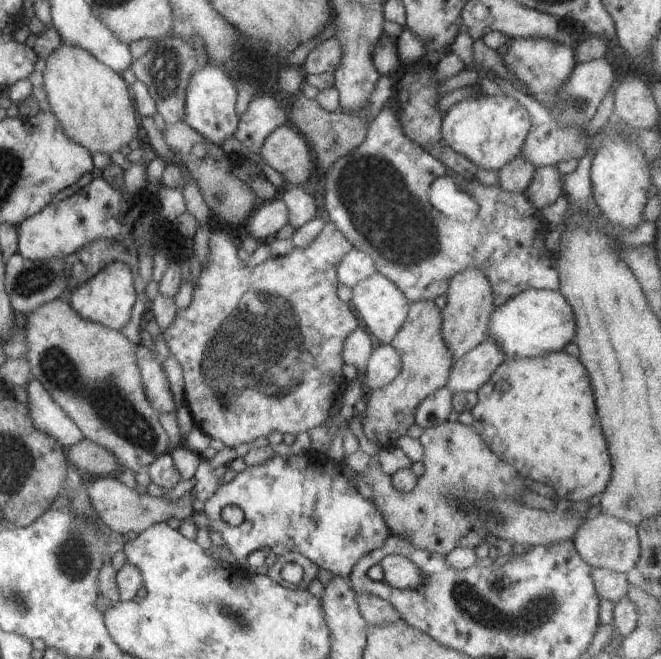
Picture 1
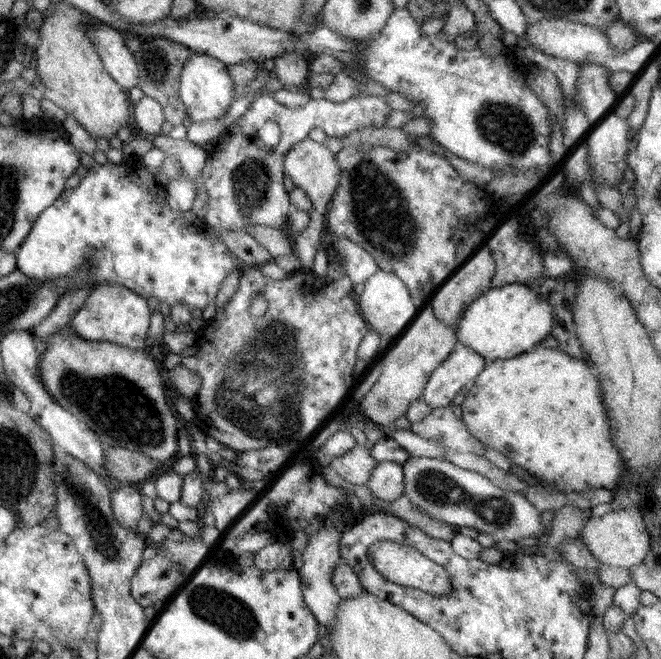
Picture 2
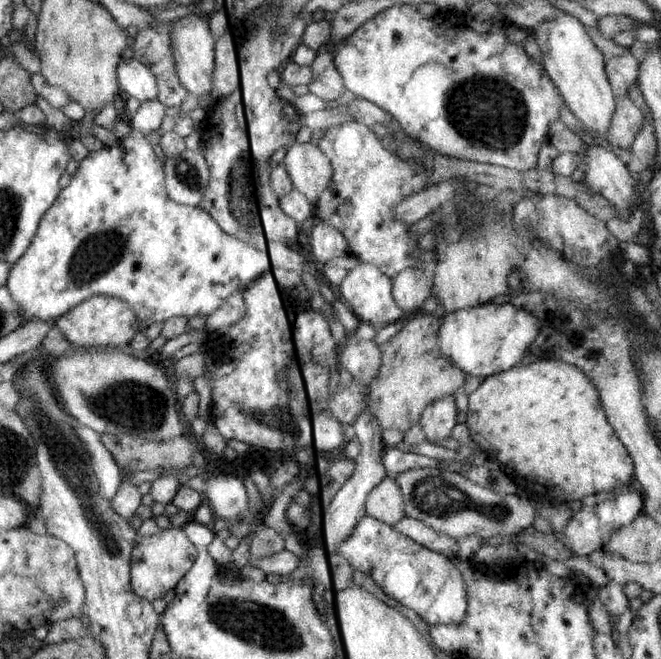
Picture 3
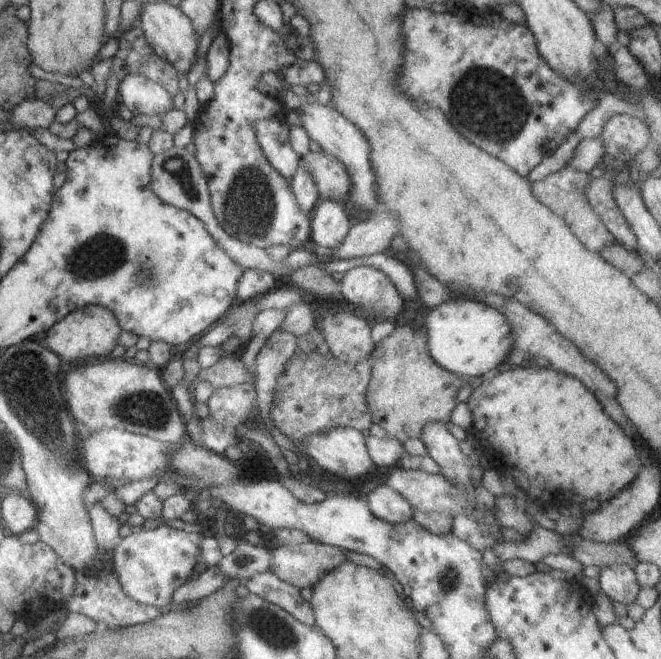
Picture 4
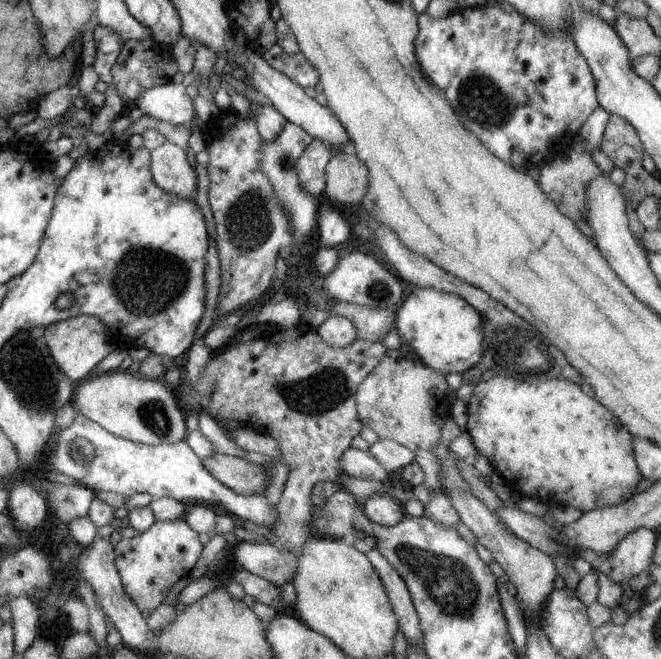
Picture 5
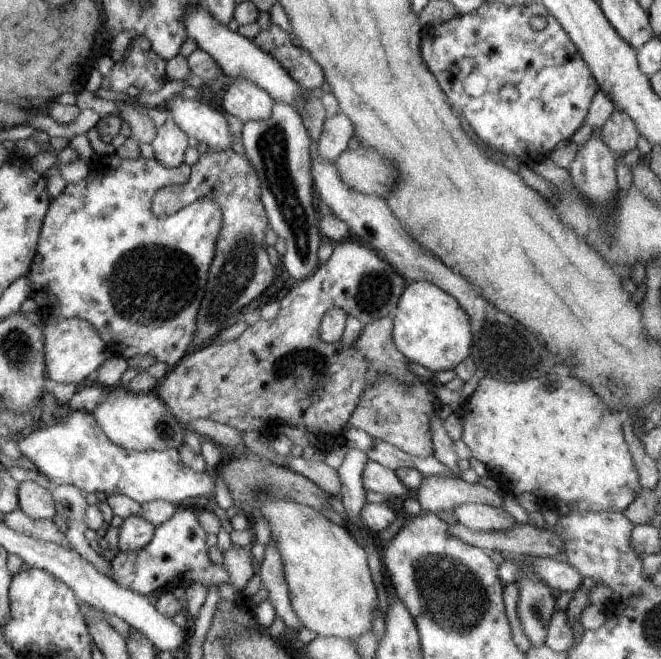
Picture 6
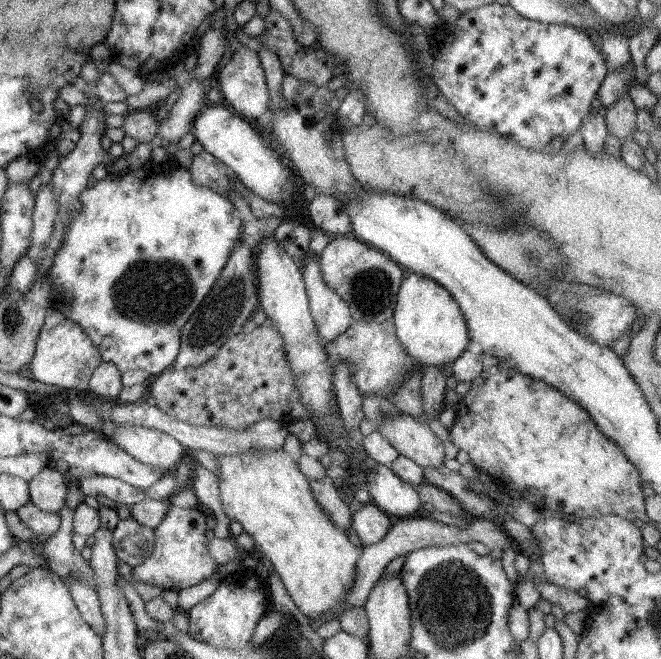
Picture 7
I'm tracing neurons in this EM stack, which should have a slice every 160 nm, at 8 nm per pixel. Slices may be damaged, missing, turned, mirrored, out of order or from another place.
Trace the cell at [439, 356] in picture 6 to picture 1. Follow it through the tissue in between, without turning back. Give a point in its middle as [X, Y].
[537, 323]

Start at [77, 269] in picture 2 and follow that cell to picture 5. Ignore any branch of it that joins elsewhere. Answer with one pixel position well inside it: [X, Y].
[118, 248]

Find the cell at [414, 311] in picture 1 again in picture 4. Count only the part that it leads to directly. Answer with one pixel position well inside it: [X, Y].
[408, 390]

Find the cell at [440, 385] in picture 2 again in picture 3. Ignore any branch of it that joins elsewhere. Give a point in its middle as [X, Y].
[438, 420]

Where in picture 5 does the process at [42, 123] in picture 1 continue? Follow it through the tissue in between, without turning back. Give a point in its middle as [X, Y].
[11, 216]

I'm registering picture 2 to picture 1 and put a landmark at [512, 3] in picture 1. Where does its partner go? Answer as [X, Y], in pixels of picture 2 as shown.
[519, 9]

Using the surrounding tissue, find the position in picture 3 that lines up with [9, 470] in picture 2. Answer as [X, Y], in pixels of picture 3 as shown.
[7, 464]

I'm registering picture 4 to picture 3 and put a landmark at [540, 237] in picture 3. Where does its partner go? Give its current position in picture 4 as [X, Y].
[546, 236]

